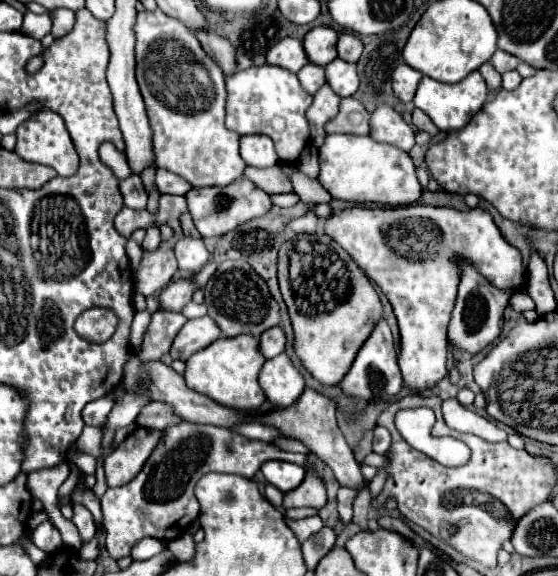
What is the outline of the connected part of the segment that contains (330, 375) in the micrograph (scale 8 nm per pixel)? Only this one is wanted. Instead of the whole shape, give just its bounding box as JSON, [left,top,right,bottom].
[277,231,381,385]

